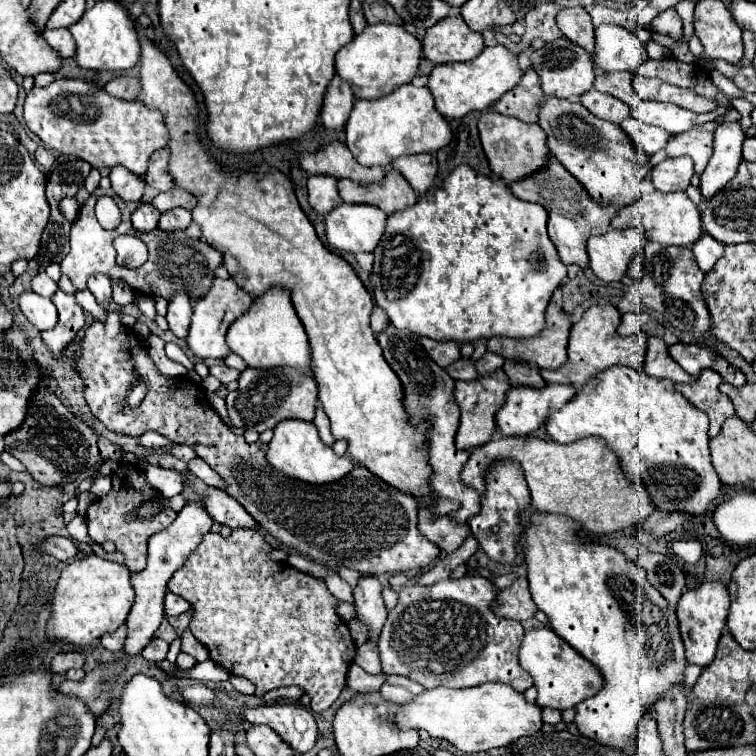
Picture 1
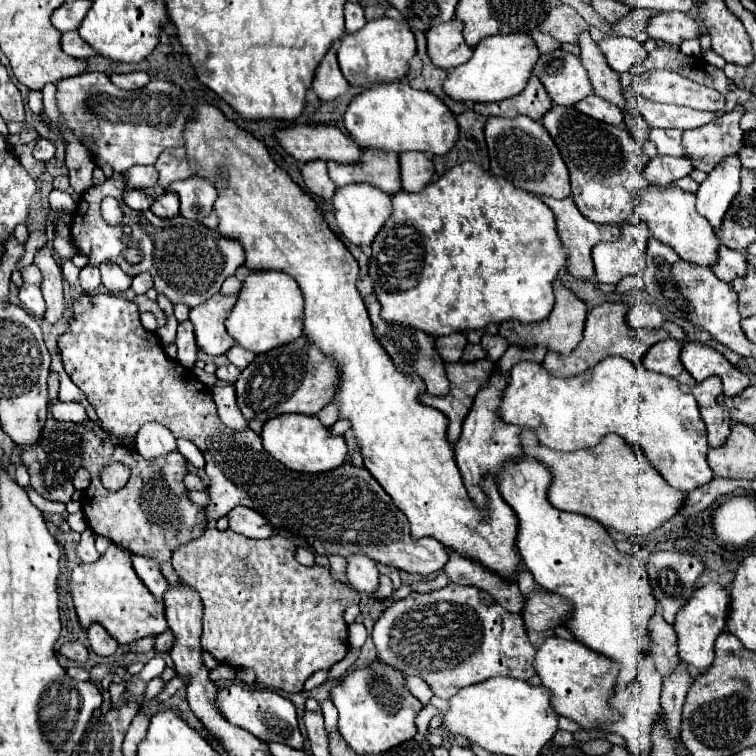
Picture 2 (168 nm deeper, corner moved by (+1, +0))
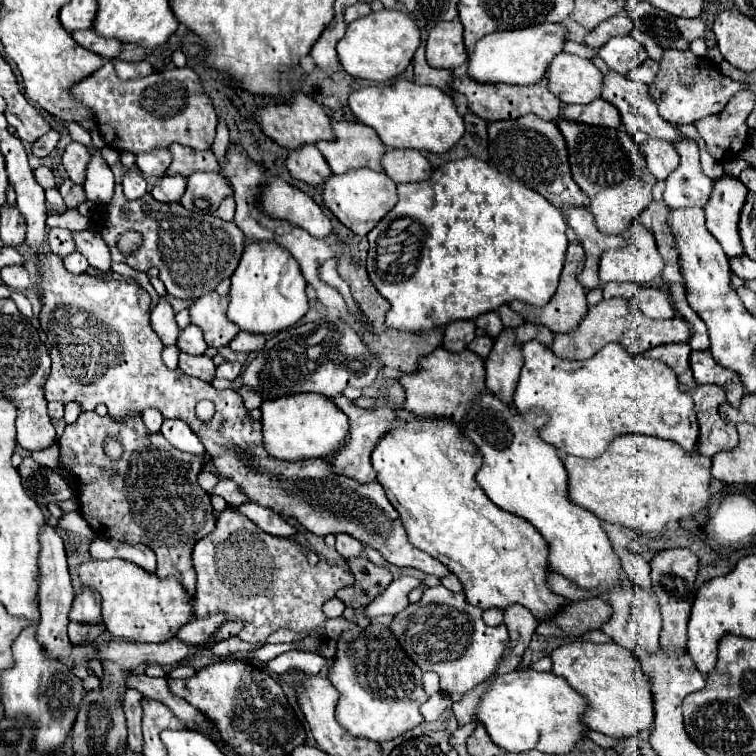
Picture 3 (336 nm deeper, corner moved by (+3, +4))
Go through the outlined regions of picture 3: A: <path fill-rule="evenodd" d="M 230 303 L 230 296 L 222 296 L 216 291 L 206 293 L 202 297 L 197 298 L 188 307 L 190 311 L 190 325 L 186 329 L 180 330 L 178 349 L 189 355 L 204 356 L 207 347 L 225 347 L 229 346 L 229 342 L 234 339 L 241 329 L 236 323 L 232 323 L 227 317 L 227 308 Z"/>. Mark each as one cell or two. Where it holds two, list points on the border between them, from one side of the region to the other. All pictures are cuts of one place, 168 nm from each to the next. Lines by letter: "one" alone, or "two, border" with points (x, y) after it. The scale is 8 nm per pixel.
A: two, border (190, 324), (195, 324), (200, 329), (208, 345)

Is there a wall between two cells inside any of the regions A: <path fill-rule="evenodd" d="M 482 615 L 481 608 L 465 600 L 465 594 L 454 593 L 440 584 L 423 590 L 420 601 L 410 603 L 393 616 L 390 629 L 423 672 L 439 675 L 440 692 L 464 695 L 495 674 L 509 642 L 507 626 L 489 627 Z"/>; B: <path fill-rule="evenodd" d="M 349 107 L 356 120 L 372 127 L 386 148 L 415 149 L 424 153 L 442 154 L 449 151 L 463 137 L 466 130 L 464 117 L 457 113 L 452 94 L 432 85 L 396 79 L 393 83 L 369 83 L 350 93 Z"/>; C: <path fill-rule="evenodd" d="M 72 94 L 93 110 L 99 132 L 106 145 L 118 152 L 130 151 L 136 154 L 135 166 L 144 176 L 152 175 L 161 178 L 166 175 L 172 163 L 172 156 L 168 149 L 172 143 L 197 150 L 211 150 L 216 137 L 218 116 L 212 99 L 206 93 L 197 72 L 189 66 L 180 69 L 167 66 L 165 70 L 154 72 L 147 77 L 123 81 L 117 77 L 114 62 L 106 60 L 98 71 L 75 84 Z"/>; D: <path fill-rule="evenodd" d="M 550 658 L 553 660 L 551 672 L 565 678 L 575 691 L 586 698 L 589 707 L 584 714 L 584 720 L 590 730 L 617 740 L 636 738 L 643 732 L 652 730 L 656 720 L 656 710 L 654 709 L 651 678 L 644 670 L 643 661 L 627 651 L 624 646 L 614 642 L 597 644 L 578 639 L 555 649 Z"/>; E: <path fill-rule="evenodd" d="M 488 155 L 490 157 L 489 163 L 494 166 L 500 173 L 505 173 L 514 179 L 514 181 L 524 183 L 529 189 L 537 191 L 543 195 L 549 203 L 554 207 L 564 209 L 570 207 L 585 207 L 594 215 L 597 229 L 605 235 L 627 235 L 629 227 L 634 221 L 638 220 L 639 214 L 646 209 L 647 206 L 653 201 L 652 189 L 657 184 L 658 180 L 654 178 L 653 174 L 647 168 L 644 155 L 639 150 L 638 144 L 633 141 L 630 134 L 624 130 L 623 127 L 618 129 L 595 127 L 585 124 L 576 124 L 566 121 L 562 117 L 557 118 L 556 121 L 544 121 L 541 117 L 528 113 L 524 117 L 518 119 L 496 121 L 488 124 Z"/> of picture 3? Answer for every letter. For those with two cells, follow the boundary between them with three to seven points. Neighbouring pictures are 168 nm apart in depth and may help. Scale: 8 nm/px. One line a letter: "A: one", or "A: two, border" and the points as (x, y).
A: one
B: one
C: two, border (167, 148), (157, 147), (140, 151), (136, 154)
D: one
E: two, border (556, 121), (556, 125), (566, 145), (571, 176), (588, 196), (588, 207)

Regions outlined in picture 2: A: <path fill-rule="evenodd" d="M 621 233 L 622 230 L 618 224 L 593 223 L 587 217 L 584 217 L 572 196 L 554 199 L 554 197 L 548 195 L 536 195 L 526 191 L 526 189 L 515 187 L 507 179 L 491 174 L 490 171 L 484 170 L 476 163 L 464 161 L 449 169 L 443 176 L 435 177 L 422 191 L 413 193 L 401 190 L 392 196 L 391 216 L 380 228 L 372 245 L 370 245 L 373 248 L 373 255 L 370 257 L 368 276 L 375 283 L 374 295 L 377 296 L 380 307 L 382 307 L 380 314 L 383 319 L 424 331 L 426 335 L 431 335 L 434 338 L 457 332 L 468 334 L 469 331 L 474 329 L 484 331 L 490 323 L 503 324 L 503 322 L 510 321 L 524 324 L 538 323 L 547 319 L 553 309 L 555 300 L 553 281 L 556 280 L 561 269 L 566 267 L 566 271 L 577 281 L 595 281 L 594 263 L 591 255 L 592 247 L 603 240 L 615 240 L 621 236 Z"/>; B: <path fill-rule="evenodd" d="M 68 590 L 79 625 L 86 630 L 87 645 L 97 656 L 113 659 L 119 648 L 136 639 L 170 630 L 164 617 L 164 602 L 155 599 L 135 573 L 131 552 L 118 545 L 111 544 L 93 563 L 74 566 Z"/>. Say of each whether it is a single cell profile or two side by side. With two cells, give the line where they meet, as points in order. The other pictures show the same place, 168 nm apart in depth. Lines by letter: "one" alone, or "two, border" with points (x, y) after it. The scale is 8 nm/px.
A: two, border (538, 195), (538, 198), (554, 216), (555, 234), (565, 251), (565, 266)
B: two, border (86, 630), (94, 623), (100, 624), (121, 647)

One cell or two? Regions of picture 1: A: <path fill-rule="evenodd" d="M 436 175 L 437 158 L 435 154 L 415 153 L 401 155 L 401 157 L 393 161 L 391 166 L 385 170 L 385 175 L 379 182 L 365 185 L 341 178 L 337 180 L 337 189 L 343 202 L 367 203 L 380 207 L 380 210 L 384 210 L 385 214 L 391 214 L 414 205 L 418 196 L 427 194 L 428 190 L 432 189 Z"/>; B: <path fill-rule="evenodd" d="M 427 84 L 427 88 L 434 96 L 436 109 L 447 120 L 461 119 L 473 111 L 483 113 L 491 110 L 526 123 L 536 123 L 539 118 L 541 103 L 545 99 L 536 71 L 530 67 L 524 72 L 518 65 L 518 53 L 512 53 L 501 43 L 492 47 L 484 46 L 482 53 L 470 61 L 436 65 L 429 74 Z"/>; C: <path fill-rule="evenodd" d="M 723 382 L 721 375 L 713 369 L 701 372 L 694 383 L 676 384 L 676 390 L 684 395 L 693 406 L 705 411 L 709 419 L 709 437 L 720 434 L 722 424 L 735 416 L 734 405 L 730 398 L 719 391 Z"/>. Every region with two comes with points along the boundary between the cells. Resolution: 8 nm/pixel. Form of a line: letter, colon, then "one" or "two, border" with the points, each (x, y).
A: two, border (390, 167), (397, 170), (419, 195)
B: two, border (525, 72), (519, 82), (508, 90), (491, 109)
C: one

